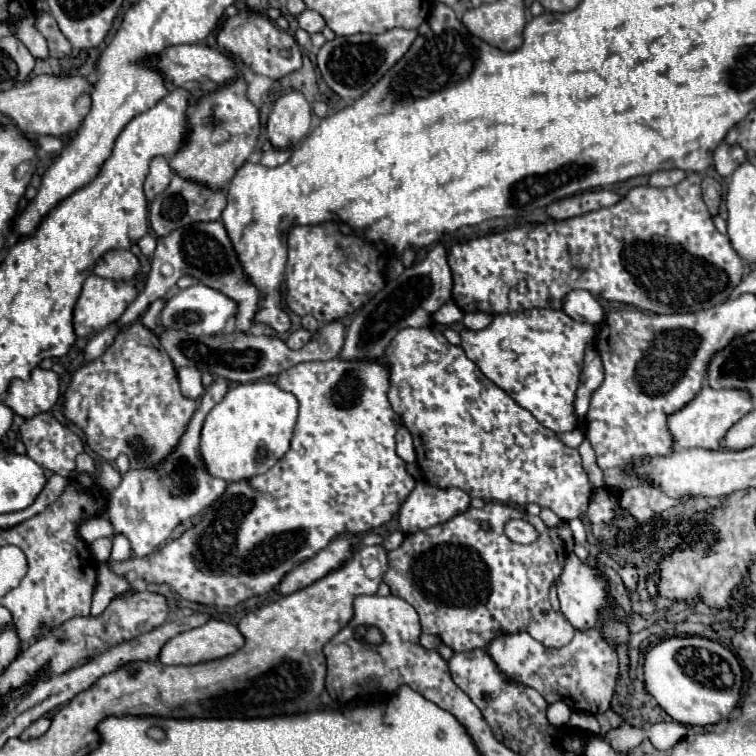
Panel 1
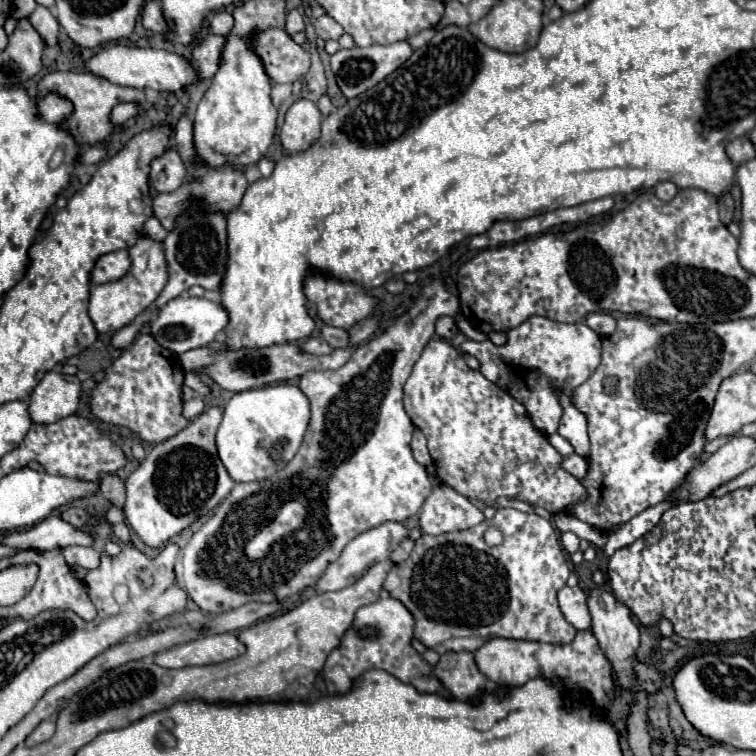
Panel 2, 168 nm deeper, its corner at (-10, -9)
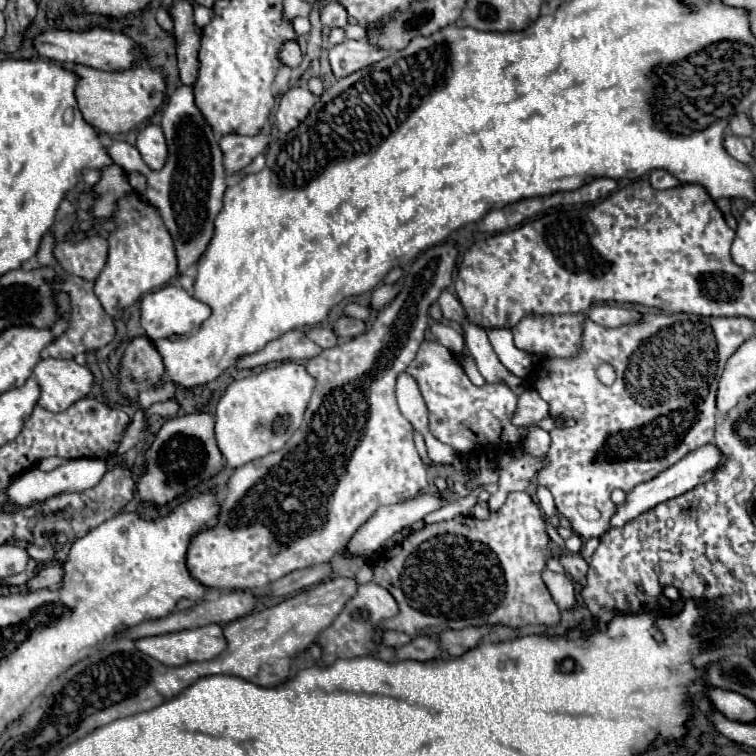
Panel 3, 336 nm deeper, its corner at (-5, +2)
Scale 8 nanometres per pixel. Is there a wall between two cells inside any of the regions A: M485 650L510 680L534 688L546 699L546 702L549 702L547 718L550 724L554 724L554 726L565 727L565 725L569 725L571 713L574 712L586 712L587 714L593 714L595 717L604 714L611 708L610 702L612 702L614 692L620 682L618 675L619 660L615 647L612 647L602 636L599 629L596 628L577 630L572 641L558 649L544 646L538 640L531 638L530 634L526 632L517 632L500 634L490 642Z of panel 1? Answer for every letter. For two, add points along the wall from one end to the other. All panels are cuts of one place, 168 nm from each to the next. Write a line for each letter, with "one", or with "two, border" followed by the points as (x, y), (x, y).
A: two, border (549, 704), (554, 701), (563, 701), (571, 712)

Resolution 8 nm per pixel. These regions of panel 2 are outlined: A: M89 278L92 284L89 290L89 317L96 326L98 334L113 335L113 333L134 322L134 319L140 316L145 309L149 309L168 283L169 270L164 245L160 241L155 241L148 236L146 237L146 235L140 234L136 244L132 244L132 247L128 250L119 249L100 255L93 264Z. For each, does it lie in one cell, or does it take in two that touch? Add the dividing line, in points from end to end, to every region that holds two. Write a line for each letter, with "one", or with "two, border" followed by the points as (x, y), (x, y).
A: two, border (127, 250), (130, 262), (127, 271), (115, 280), (92, 285)

